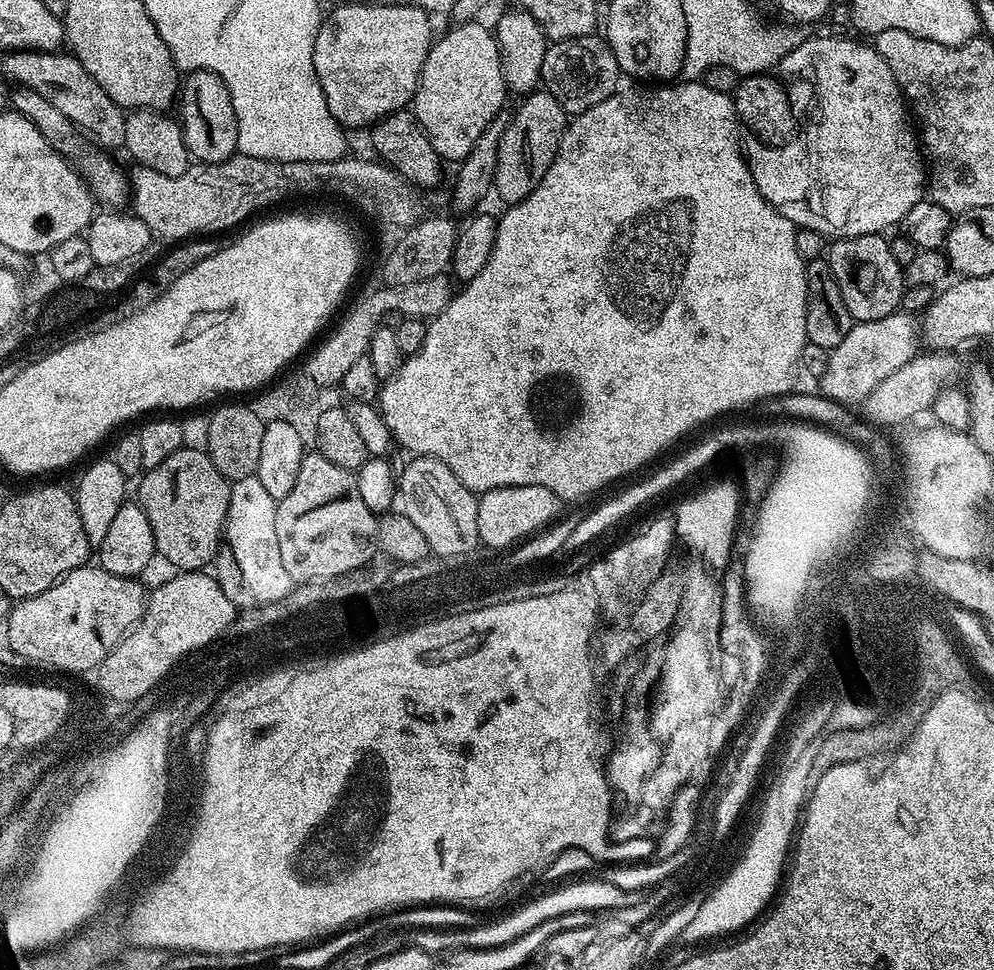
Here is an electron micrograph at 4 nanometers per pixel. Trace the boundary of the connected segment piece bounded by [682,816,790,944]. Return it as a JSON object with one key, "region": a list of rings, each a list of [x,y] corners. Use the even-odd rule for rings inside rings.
{"region":[[[778,816],[764,820],[764,824],[760,824],[760,832],[756,832],[756,844],[752,844],[752,852],[748,852],[748,860],[740,864],[740,872],[732,875],[720,891],[714,889],[708,897],[704,898],[698,914],[690,918],[690,924],[682,932],[683,942],[696,944],[699,940],[710,939],[711,936],[724,936],[727,932],[736,932],[743,924],[751,925],[769,907],[781,883],[789,852],[790,845],[786,843],[786,826],[778,828]],[[776,883],[778,883],[777,888]],[[772,891],[774,891],[773,896]],[[768,899],[770,899],[769,904]]]}

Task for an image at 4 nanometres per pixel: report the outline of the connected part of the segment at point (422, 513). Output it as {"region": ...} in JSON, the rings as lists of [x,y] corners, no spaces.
{"region":[[[416,456],[409,460],[412,461],[398,472],[395,511],[414,522],[419,533],[426,538],[433,557],[454,555],[463,558],[476,552],[480,544],[477,493],[462,486],[454,470],[450,470],[450,466],[438,458]]]}

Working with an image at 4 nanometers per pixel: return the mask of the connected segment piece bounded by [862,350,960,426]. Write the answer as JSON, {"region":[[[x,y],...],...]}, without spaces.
{"region":[[[921,351],[913,360],[906,362],[899,370],[894,370],[890,378],[882,378],[874,390],[862,401],[863,419],[875,426],[884,424],[900,424],[919,412],[927,413],[932,407],[937,392],[942,388],[955,385],[956,375],[960,372],[960,364],[955,360],[951,351],[933,352]]]}

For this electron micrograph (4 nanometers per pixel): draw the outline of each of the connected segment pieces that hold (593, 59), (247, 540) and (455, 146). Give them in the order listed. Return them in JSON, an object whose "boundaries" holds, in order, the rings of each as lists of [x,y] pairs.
{"boundaries":[[[[593,34],[549,43],[540,78],[547,92],[558,98],[562,110],[575,118],[615,94],[621,87],[622,73],[608,41]]],[[[247,476],[231,481],[230,502],[228,503],[228,523],[226,544],[238,560],[245,585],[261,605],[276,603],[286,598],[293,590],[294,581],[286,566],[282,566],[282,553],[278,550],[278,530],[274,530],[277,500],[266,494],[257,476]]],[[[469,22],[452,26],[444,37],[433,39],[432,49],[426,54],[426,62],[420,71],[420,81],[416,87],[416,96],[410,108],[415,112],[426,138],[430,138],[430,146],[439,154],[441,161],[459,162],[474,150],[474,142],[494,117],[501,115],[506,97],[504,75],[502,74],[502,58],[498,50],[493,29],[483,28],[480,22]]]]}

